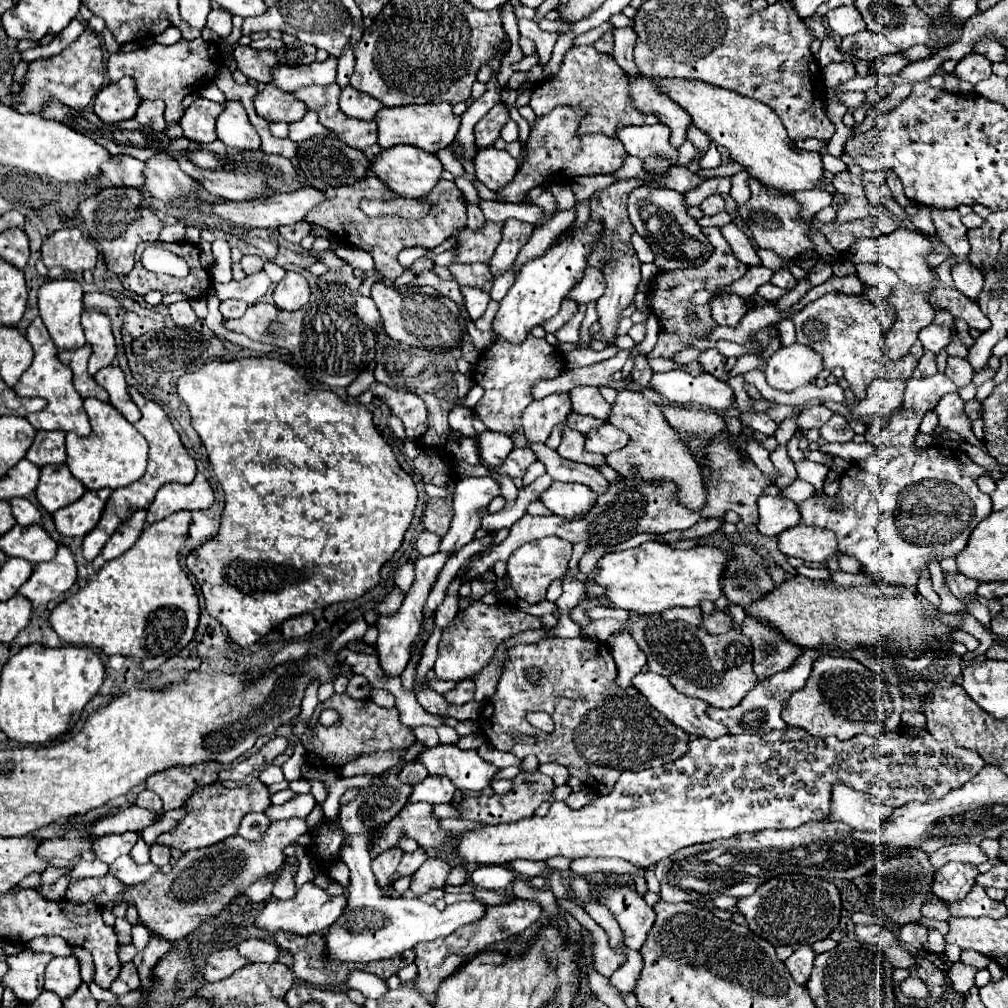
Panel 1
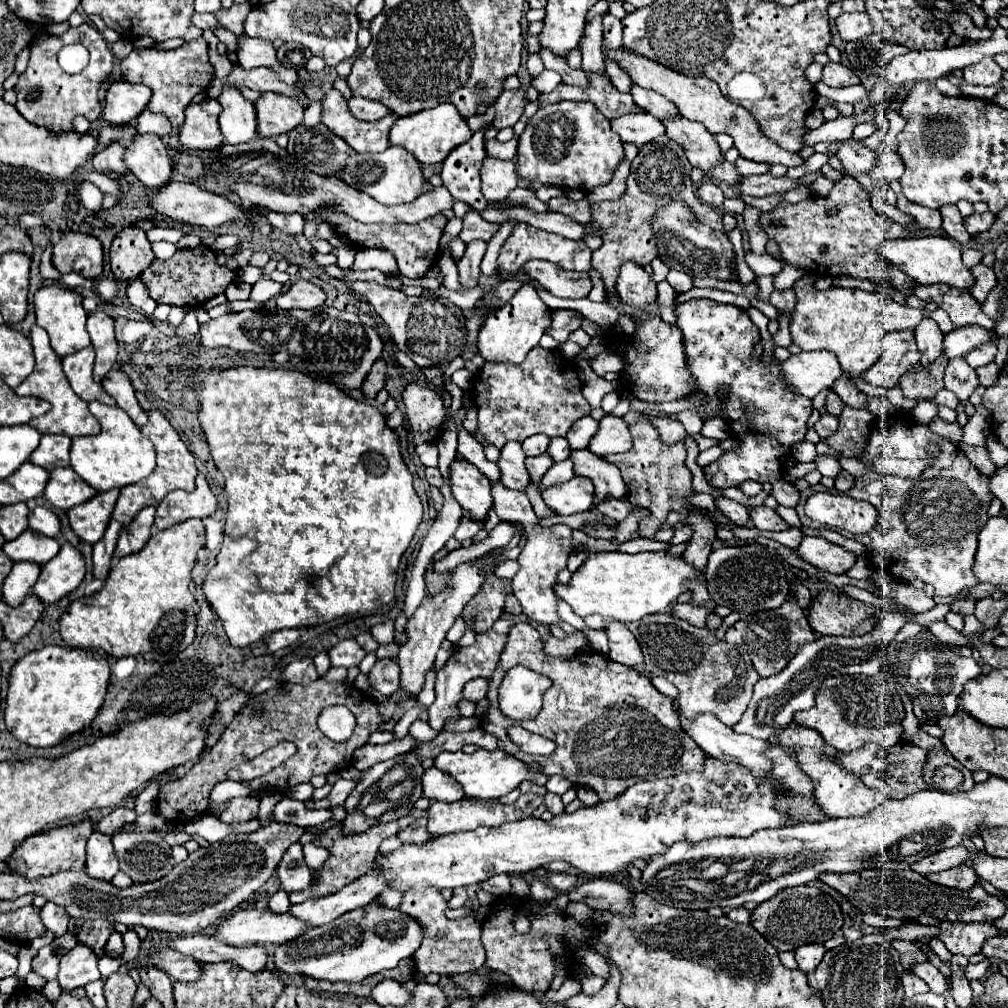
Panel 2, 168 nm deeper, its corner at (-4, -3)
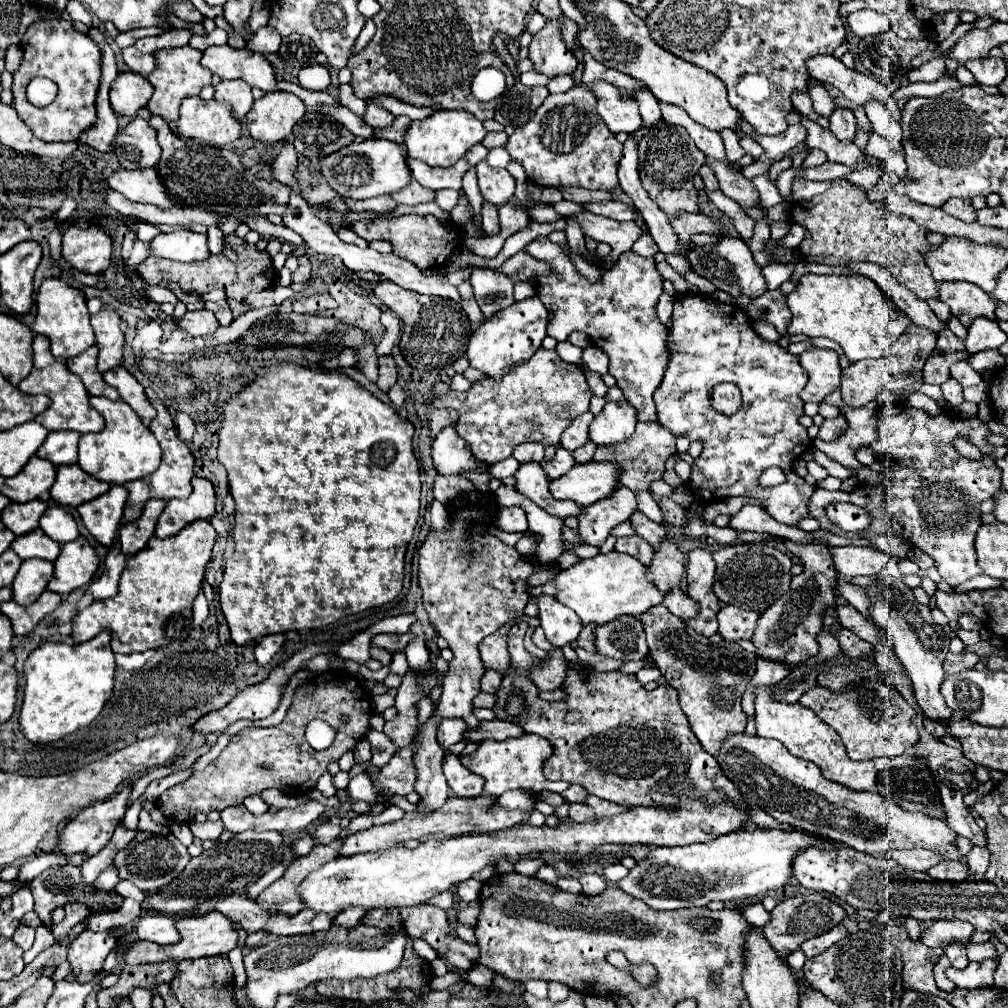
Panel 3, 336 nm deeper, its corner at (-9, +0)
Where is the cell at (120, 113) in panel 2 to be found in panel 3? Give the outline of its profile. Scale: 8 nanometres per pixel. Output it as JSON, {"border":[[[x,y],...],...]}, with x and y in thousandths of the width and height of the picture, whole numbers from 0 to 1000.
{"border":[[[122,71],[110,83],[110,105],[118,115],[136,115],[150,97],[150,81],[134,71]]]}

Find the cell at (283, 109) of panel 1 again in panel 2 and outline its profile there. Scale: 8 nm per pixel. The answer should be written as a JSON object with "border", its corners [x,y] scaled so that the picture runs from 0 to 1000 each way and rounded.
{"border":[[[260,92],[252,102],[256,114],[256,136],[274,136],[290,130],[300,122],[302,106],[284,94]]]}

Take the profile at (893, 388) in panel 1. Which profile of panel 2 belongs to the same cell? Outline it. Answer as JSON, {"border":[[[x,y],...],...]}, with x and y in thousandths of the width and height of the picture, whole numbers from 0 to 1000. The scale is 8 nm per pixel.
{"border":[[[933,352],[923,360],[923,364],[911,364],[905,370],[895,372],[893,376],[893,386],[897,388],[897,394],[901,396],[927,396],[927,392],[937,384],[937,366],[938,366],[940,354]]]}

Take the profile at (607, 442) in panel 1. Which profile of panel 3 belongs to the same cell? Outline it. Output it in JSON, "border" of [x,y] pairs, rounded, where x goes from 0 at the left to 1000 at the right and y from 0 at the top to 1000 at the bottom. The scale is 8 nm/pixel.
{"border":[[[602,399],[584,423],[584,435],[592,442],[614,440],[628,433],[632,423],[630,405],[624,399]]]}

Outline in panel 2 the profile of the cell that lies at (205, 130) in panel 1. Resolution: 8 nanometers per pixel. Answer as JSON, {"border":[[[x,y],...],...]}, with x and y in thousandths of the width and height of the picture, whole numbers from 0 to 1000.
{"border":[[[202,98],[185,106],[185,118],[179,126],[179,142],[190,150],[212,150],[222,142],[222,134],[216,126],[218,102],[214,98]]]}

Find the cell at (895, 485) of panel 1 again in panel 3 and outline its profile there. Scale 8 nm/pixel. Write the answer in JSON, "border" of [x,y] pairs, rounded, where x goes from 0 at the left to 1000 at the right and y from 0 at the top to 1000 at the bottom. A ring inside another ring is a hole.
{"border":[[[900,399],[874,403],[870,415],[870,437],[864,444],[876,454],[876,470],[882,478],[868,482],[852,480],[844,488],[822,488],[811,484],[803,496],[804,512],[813,516],[814,525],[845,534],[845,529],[837,528],[820,514],[816,504],[820,496],[848,498],[866,510],[866,522],[860,526],[860,534],[874,530],[892,532],[922,550],[928,556],[928,563],[934,573],[943,583],[949,583],[951,579],[973,569],[967,550],[967,530],[973,522],[971,500],[985,494],[993,486],[991,464],[987,464],[987,458],[981,454],[985,442],[977,438],[979,433],[979,421],[969,413],[953,417],[947,411],[934,409],[930,415],[924,415]],[[949,433],[959,435],[977,452],[971,456],[953,452],[945,444],[945,437]]]}

